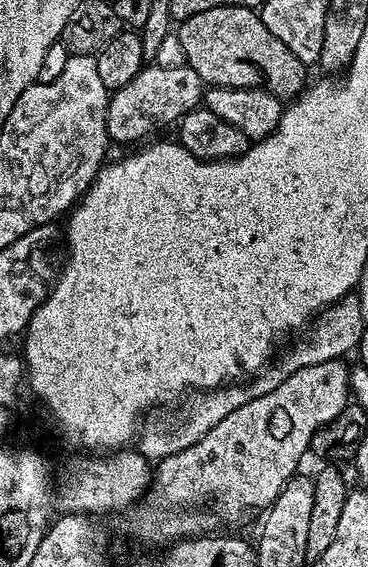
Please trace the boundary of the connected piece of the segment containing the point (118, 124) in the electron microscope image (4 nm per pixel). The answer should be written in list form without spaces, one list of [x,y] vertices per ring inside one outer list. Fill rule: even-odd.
[[[156,64],[146,65],[130,84],[110,95],[107,114],[107,128],[110,139],[114,142],[135,142],[139,138],[152,137],[153,132],[165,126],[178,123],[187,112],[196,109],[203,100],[205,83],[188,64],[179,67],[165,68]]]

